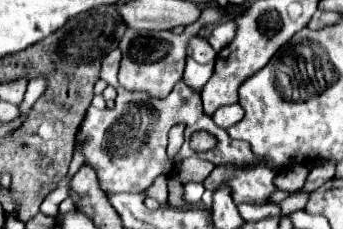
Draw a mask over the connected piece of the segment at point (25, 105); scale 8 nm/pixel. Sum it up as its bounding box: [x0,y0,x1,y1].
[18,77,46,115]

